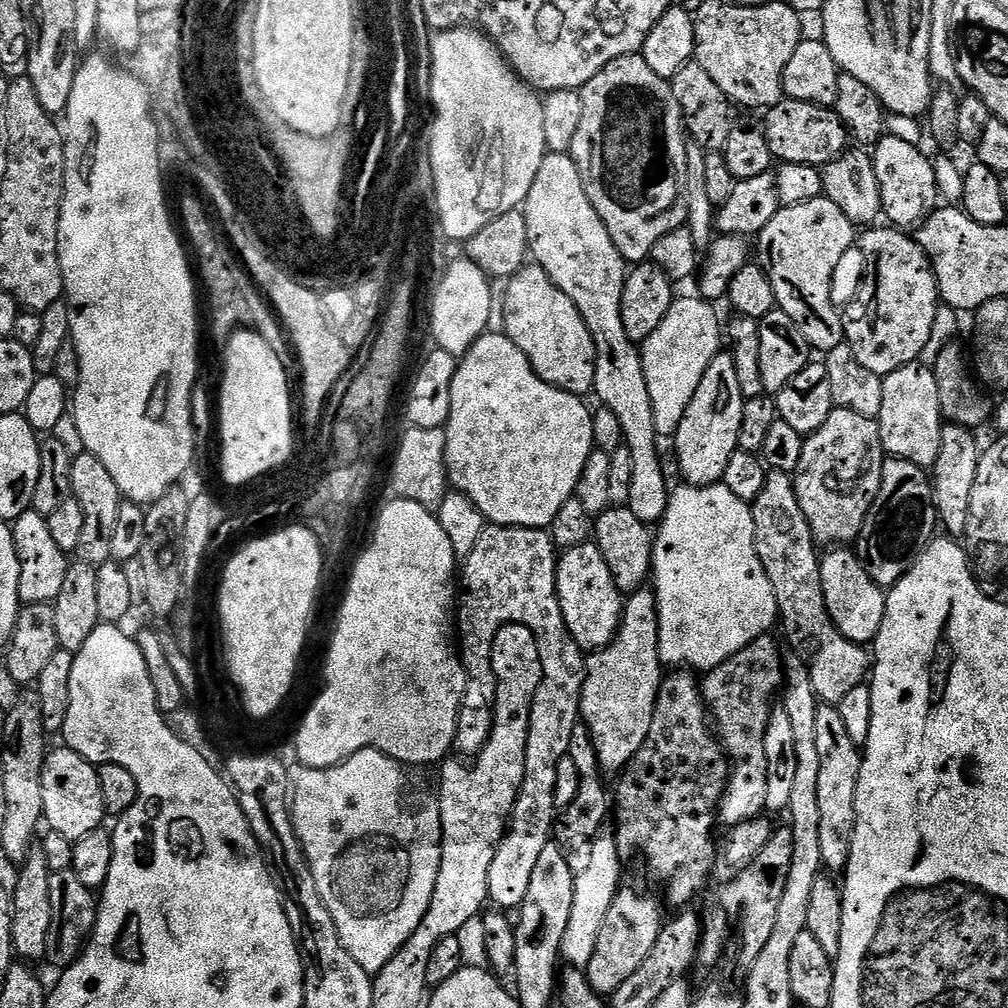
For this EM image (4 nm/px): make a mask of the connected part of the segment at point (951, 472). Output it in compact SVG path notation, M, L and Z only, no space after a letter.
M945 423L940 439L938 458L930 470L932 489L936 492L936 514L949 537L960 538L968 531L970 518L970 494L974 494L974 478L978 474L978 462L982 444L976 441L977 433L970 428Z

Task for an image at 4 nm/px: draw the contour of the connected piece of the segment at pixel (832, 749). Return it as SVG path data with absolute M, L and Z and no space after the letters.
M821 703L820 709L818 710L818 762L820 765L822 765L818 770L818 810L820 811L822 817L819 835L822 845L822 862L824 863L824 868L832 874L843 873L844 869L848 866L848 859L850 858L850 846L852 845L854 830L856 829L856 803L858 802L858 778L860 777L861 759L861 745L856 744L854 742L854 738L850 738L850 733L846 730L845 721L842 718L839 707L833 706L831 704Z

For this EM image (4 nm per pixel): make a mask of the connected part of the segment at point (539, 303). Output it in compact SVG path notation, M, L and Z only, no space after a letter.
M529 262L516 272L507 281L508 289L504 292L504 328L503 335L508 336L514 342L514 346L518 346L518 350L522 350L522 354L526 354L526 358L530 362L530 366L538 374L538 378L542 378L542 382L546 382L550 386L554 386L558 390L568 392L571 396L587 397L594 389L594 370L596 369L596 351L594 350L594 338L590 338L590 330L586 326L586 322L582 318L582 314L578 310L578 306L574 306L574 302L570 302L570 298L566 298L566 294L562 294L562 290L550 278L550 274L546 274L546 270L541 268L535 262Z

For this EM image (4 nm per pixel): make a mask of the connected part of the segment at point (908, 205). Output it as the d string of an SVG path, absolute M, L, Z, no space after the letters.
M885 134L871 153L874 174L878 174L878 190L882 190L883 219L901 230L912 230L923 224L936 211L941 199L935 163L928 161L920 150L917 145L902 142L902 138Z

